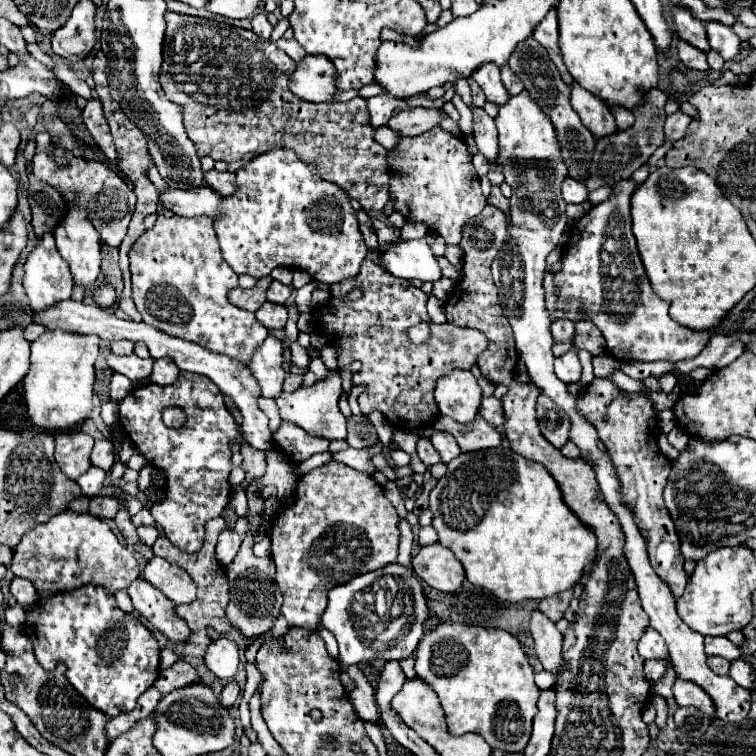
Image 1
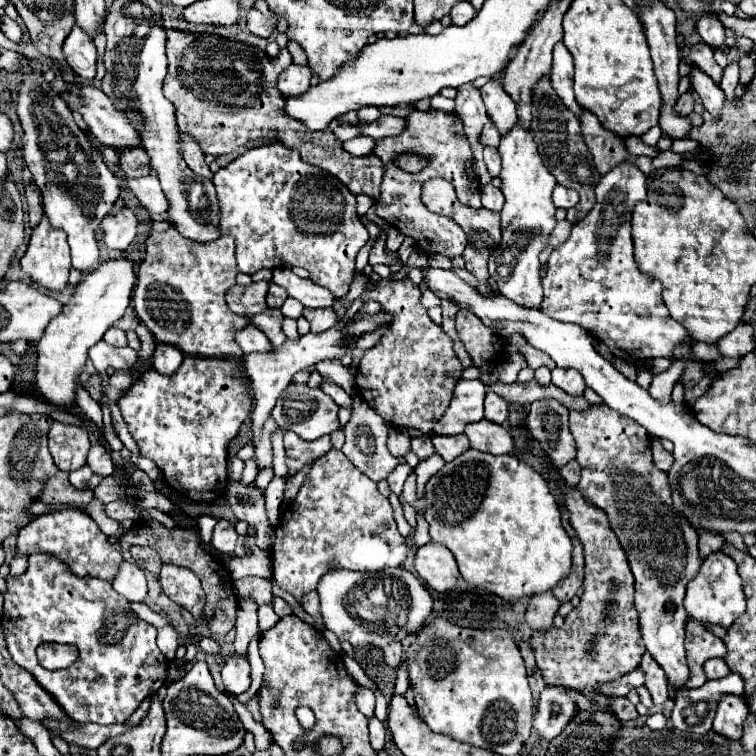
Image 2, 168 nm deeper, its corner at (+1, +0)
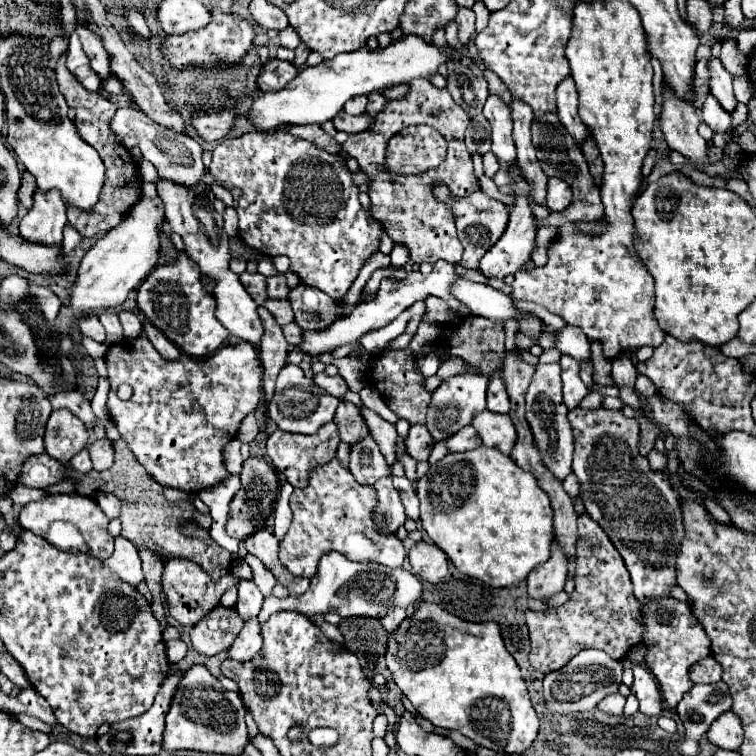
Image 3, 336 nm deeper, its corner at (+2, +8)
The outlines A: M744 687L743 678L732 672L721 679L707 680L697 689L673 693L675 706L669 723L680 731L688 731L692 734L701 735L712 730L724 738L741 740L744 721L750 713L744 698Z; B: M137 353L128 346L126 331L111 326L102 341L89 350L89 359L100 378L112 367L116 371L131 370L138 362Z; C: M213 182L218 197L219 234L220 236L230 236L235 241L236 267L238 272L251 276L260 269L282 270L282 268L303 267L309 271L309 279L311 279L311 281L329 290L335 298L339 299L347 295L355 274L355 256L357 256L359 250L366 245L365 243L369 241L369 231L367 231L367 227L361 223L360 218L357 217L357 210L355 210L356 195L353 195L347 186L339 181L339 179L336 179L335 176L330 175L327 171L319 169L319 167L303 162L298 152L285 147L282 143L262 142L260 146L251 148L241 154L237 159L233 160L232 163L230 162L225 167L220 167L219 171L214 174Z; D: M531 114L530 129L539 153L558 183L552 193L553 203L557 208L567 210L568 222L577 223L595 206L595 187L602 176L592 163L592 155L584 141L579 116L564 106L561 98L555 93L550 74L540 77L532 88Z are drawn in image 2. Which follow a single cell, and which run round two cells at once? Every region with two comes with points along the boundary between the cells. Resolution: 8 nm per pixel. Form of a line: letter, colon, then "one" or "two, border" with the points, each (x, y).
A: two, border (743, 696), (725, 693), (718, 700), (711, 724), (712, 729)
B: two, border (102, 340), (116, 347), (127, 346)
C: one
D: two, border (558, 185), (567, 186), (578, 195), (578, 203), (567, 210)

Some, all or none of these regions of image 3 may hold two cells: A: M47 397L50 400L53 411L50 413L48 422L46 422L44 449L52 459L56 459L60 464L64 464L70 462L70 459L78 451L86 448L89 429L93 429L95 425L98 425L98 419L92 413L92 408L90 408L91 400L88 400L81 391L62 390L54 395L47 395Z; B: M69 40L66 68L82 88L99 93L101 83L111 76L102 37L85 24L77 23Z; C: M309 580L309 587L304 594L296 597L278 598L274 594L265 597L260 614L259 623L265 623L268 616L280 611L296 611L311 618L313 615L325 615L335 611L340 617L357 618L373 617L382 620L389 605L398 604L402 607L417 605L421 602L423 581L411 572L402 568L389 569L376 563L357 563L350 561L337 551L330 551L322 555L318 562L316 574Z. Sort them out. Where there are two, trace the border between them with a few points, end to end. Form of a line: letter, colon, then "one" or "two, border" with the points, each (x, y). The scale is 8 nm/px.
A: two, border (53, 409), (60, 407), (68, 408), (88, 429)
B: two, border (73, 33), (79, 39), (81, 48), (89, 60), (89, 66), (101, 82)
C: one

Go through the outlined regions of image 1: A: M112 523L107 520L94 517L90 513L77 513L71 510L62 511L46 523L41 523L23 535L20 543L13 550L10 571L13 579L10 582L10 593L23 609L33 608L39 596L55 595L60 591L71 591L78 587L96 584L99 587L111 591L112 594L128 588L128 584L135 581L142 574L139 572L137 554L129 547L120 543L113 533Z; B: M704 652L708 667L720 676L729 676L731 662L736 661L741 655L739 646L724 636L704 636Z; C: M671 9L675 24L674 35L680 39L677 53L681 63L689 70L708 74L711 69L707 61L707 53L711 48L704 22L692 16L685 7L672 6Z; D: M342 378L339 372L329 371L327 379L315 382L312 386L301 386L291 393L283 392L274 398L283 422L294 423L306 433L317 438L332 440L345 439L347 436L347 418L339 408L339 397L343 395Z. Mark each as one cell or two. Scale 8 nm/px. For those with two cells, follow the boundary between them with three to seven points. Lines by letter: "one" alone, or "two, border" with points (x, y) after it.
A: two, border (14, 576), (24, 576), (27, 578), (39, 595)
B: two, border (707, 656), (721, 655), (731, 661)
C: two, border (680, 40), (684, 40), (706, 54)
D: one

